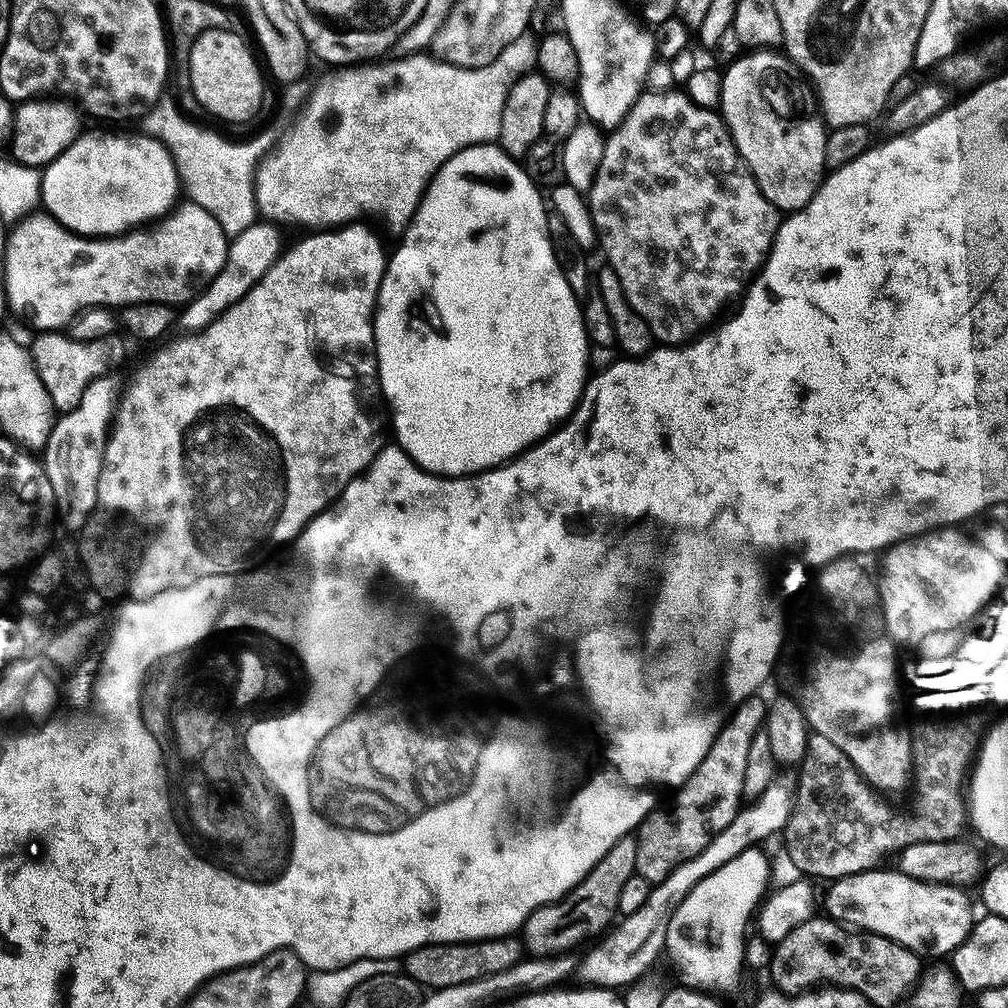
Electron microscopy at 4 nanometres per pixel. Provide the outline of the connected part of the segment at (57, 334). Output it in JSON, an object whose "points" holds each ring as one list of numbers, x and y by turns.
{"points":[[44,330,36,334,30,343,32,361,57,413,74,410,79,406,83,392,95,379,109,375,123,362,124,344,118,337,113,334,97,340,75,340,60,330]]}

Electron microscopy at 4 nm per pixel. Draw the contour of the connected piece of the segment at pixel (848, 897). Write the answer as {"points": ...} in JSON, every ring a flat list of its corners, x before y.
{"points":[[869,870,859,872,853,876,842,876,831,885,828,897,823,897,822,908,835,923,841,926,853,924,853,929,863,930,874,936,884,936,904,948,909,948,921,958,927,956,947,957,968,936,974,923,972,908,963,896,959,887,950,884,926,884,923,880,910,878,906,873,893,870,893,872,880,872]]}

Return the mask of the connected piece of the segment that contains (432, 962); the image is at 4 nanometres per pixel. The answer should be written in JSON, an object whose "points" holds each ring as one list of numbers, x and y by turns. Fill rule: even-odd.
{"points":[[519,935,495,936,489,940,467,940,465,944,423,944,403,957,403,971,417,985,428,990,462,986,486,978,490,974,502,974,512,966,525,959,524,941]]}

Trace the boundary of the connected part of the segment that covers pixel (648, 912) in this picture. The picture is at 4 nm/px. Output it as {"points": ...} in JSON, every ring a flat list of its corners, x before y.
{"points":[[738,814,734,818,734,822,730,822,728,831,710,841,706,850,702,850,702,854,682,862,682,866,674,869,660,884,653,884,650,898,646,898,646,906,641,906,640,909,634,910,634,914,623,917,619,921,621,924,616,933,606,940,601,939,596,942,601,942,601,944,593,943,591,945,593,948,589,950,584,960,582,958,579,961,578,976,584,979,581,981,594,988,620,990,641,979,647,973,644,971,655,962,656,955,659,952,661,955,665,951,664,939,668,923,674,910,683,902,685,894,694,890,694,886,698,886,698,882,702,882,702,878,714,874,714,870,718,870,718,866,730,862,730,858,734,858,738,851,736,840,742,839,751,828,751,822,744,820,744,816]]}

